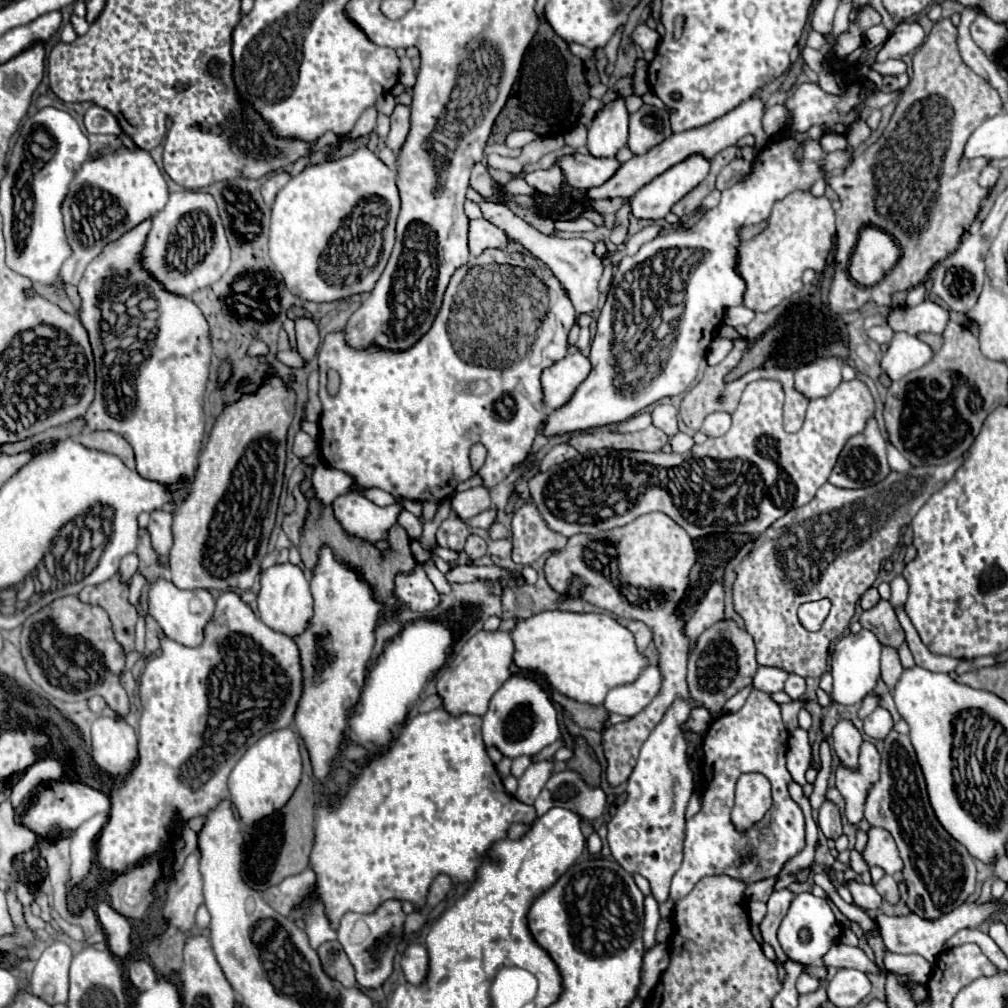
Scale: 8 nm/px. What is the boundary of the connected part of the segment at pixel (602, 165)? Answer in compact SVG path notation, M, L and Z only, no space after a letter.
M589 154L561 156L561 158L557 158L555 164L563 170L565 184L569 184L571 188L577 188L577 190L601 186L619 168L619 162L615 158L595 158Z

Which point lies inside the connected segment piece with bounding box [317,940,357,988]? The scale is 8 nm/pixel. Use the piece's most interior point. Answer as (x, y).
(337, 967)

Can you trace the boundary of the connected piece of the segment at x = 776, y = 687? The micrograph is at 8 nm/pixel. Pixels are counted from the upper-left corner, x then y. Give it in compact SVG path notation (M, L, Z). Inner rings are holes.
M759 666L757 674L753 678L753 688L761 690L761 692L779 692L783 690L783 682L787 680L787 672L779 670L779 668L767 668L767 666Z

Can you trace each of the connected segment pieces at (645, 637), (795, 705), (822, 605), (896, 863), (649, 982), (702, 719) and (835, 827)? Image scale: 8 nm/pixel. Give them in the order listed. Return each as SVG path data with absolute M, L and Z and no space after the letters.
M629 620L625 626L633 632L633 636L635 636L635 640L637 640L637 650L639 650L639 652L645 652L645 648L649 646L649 642L651 642L651 638L653 638L649 626L645 626L643 622L637 622L637 620Z
M793 700L793 702L781 704L783 722L785 722L785 728L787 728L789 732L797 728L797 714L799 714L801 708L805 708L805 702L803 702L803 700Z
M819 600L819 602L807 602L799 608L799 620L807 630L819 630L821 622L825 620L827 612L831 608L829 600Z
M871 826L867 830L867 836L869 836L867 846L861 852L861 856L867 862L867 866L869 868L879 866L887 874L899 872L903 868L903 862L899 858L899 852L897 852L897 846L893 842L893 836L889 832L885 832L883 828L875 828L875 826Z
M655 944L651 950L645 952L643 972L641 972L641 980L643 980L641 982L641 998L647 998L655 990L655 986L667 966L669 966L667 944Z
M697 706L693 708L693 712L689 714L689 724L685 724L685 732L697 732L697 734L705 734L707 728L711 724L711 716L705 708Z
M825 800L819 808L819 828L827 838L841 836L841 810L833 800Z

